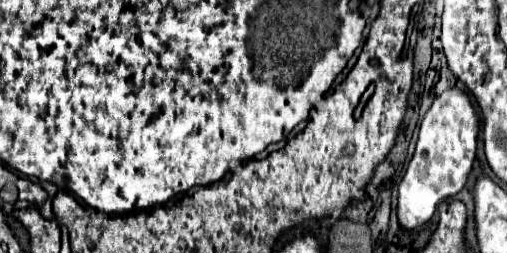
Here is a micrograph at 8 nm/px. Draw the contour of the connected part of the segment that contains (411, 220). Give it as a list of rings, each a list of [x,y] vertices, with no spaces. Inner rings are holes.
[[[449,89],[433,101],[431,109],[427,111],[421,123],[413,159],[405,171],[405,177],[399,183],[397,213],[403,229],[411,231],[427,223],[441,201],[463,189],[475,159],[477,135],[479,135],[479,119],[467,93],[459,89]]]

